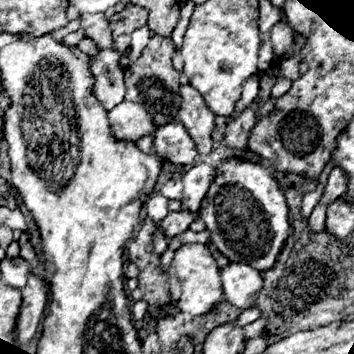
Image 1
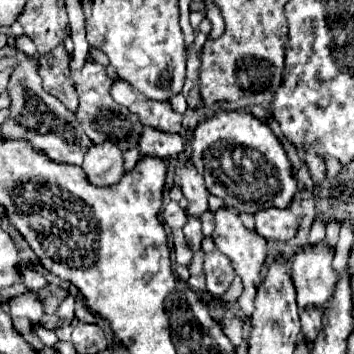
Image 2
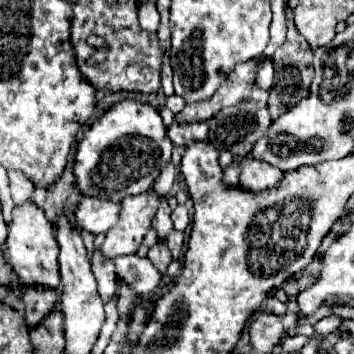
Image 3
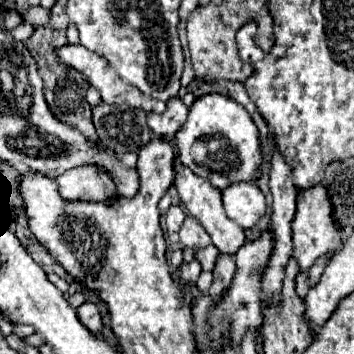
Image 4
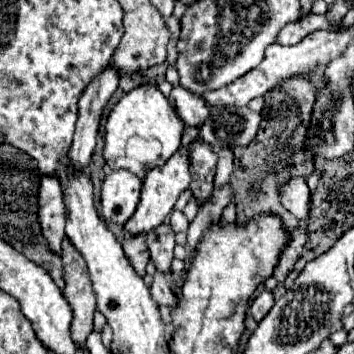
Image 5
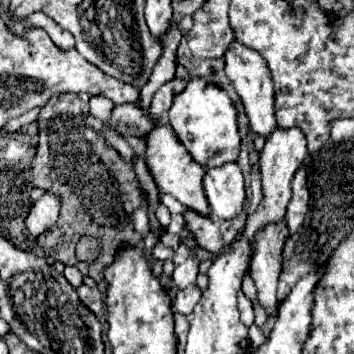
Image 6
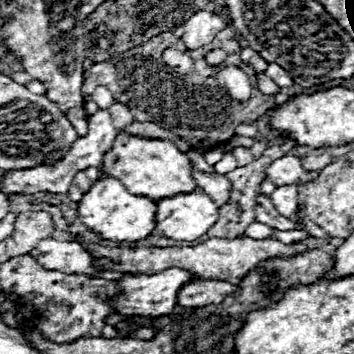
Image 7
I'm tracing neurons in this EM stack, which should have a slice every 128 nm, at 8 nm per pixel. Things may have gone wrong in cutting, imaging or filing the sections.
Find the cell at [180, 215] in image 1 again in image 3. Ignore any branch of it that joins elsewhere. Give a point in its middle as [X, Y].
[160, 255]

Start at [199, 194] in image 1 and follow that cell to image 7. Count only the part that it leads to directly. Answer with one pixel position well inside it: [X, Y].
[284, 171]

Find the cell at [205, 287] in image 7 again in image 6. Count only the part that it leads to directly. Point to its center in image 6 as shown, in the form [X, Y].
[297, 206]

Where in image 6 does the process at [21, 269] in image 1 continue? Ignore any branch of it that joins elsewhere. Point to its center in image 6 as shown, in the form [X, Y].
[91, 299]

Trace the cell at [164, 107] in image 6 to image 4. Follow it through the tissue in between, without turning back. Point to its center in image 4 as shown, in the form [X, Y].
[165, 124]

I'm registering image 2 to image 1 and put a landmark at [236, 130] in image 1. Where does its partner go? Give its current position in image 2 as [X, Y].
[201, 105]

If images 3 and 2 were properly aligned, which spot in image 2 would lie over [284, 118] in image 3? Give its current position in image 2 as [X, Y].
[69, 118]

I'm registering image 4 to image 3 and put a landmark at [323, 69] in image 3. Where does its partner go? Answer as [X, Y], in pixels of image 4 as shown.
[30, 69]

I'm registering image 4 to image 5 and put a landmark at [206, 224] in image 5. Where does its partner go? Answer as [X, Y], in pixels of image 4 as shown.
[147, 224]

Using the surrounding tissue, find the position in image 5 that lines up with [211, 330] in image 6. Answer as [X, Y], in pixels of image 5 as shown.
[142, 330]

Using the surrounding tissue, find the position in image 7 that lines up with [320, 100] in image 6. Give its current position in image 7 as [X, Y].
[122, 331]

